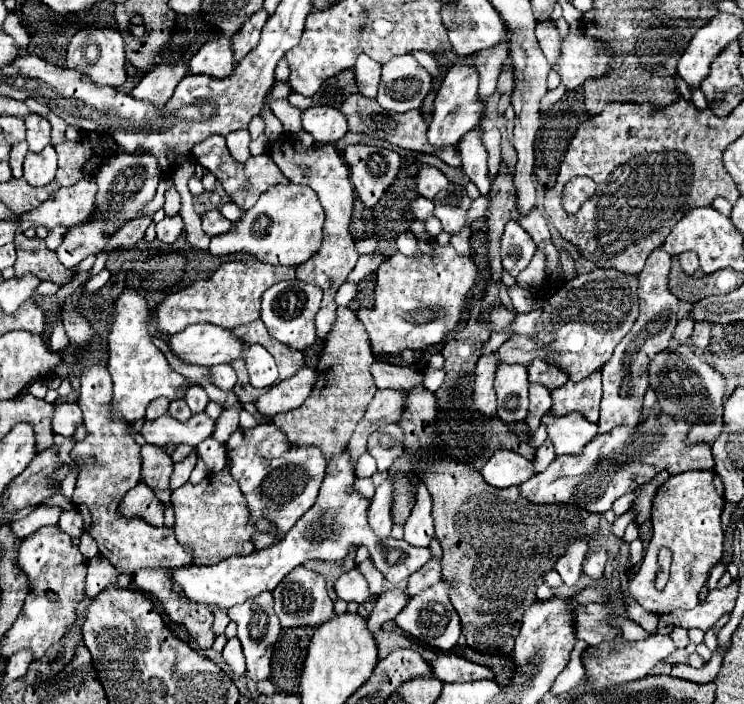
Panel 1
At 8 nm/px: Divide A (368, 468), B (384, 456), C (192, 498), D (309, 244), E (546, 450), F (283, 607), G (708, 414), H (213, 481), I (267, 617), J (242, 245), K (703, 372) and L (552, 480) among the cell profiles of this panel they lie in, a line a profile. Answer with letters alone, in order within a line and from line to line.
A
B
C H
D J
E
F
G K
I
L

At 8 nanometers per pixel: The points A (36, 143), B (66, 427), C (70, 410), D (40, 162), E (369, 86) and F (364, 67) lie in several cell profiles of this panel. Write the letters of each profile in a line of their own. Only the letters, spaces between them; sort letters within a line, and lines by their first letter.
A
B C
D
E F

